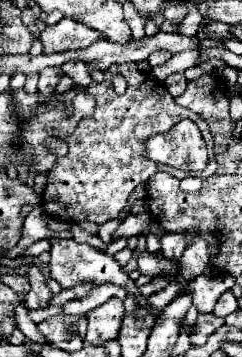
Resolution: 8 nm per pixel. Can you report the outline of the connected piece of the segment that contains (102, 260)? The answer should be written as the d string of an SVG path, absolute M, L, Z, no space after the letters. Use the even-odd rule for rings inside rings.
M51 238L50 249L50 261L49 261L49 274L53 280L57 280L61 284L61 288L69 288L69 286L75 286L75 284L81 284L85 280L93 280L95 284L105 284L105 282L111 282L111 284L119 284L123 286L127 292L131 292L135 296L137 302L145 304L145 298L139 294L135 282L129 278L127 272L121 270L121 266L117 264L117 260L113 256L109 256L107 252L101 252L93 246L87 246L87 244L77 244L72 239Z

